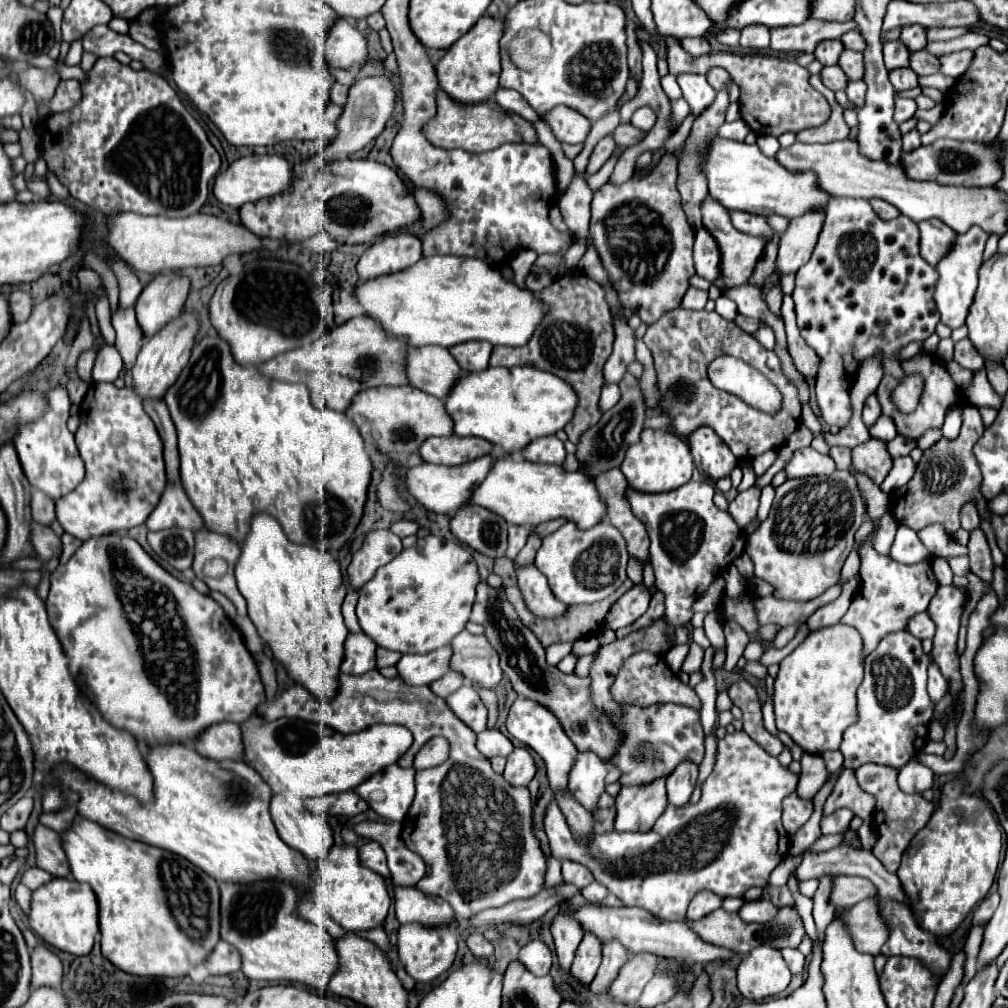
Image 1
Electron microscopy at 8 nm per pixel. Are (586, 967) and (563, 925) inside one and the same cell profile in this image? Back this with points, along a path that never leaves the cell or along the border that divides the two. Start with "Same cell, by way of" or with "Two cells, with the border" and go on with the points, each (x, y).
Two cells, with the border (570, 976), (570, 968), (572, 967), (576, 950), (585, 933)

